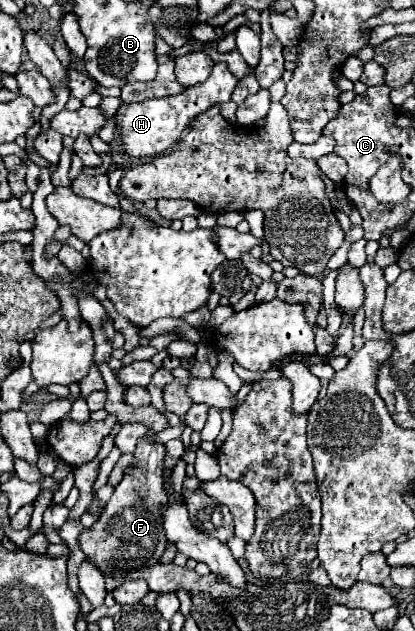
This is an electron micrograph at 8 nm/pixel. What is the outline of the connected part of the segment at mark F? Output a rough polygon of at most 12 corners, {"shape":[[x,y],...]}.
{"shape":[[141,438],[79,540],[103,574],[157,564],[165,446]]}

